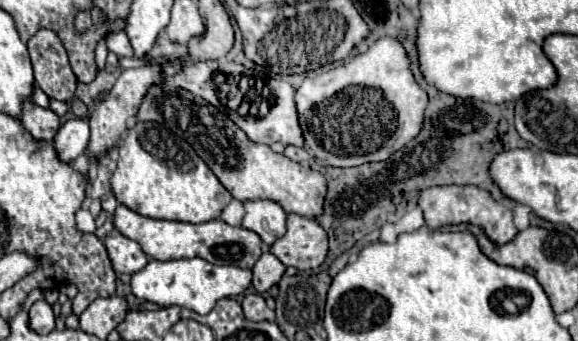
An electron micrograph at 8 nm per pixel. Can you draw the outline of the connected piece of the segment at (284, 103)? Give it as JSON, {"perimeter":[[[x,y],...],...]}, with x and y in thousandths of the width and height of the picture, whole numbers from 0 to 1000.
{"perimeter":[[[467,232],[467,267],[474,279],[474,308],[467,308],[467,326],[457,343],[415,343],[412,331],[398,331],[398,349],[443,419],[474,419],[484,413],[491,425],[516,425],[526,431],[522,384],[516,367],[512,337],[512,302],[509,302],[509,255],[488,232]]]}

